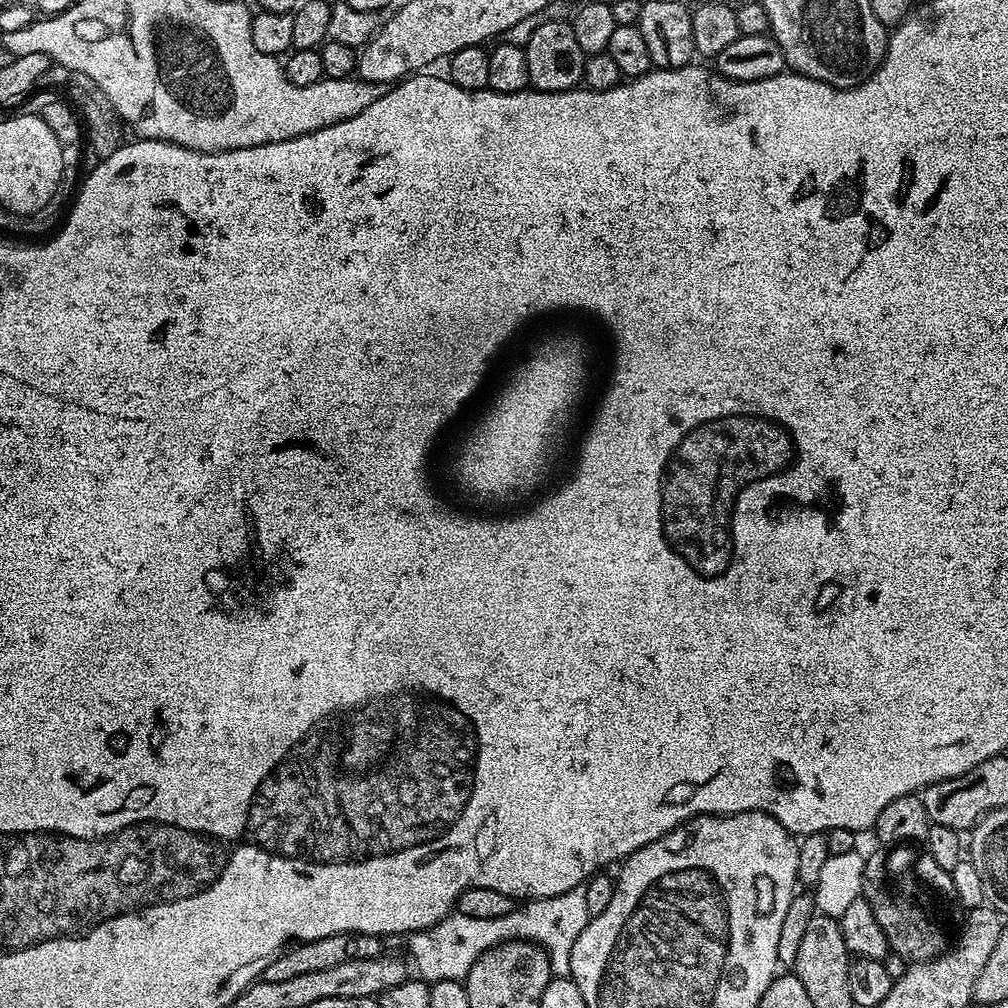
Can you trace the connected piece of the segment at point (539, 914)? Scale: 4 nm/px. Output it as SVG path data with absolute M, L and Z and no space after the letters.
M580 885L566 894L555 895L554 898L521 903L502 918L469 918L467 914L453 911L444 923L423 932L413 932L407 937L415 975L429 985L443 980L463 982L478 958L482 958L482 954L486 954L491 948L496 948L499 944L527 942L544 949L553 977L568 976L574 942L578 942L578 934L586 930L590 919L586 905L586 888Z

